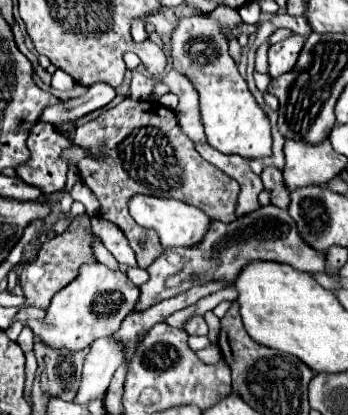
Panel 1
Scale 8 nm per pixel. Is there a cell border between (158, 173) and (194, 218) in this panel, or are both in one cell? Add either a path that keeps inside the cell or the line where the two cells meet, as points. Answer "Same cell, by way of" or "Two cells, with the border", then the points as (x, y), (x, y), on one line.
Two cells, with the border (129, 200), (129, 198), (137, 194), (176, 199), (176, 201), (183, 201), (188, 203), (188, 205), (204, 210), (204, 213), (213, 220)

